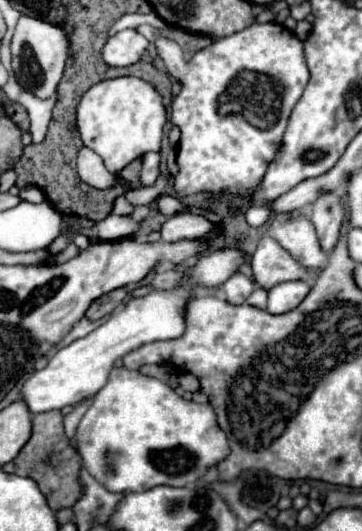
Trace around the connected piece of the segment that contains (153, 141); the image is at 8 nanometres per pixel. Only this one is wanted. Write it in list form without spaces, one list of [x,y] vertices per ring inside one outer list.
[[[133,76],[105,80],[89,88],[77,106],[77,128],[87,148],[95,150],[109,172],[121,172],[129,162],[147,152],[159,152],[167,112],[157,90]]]

